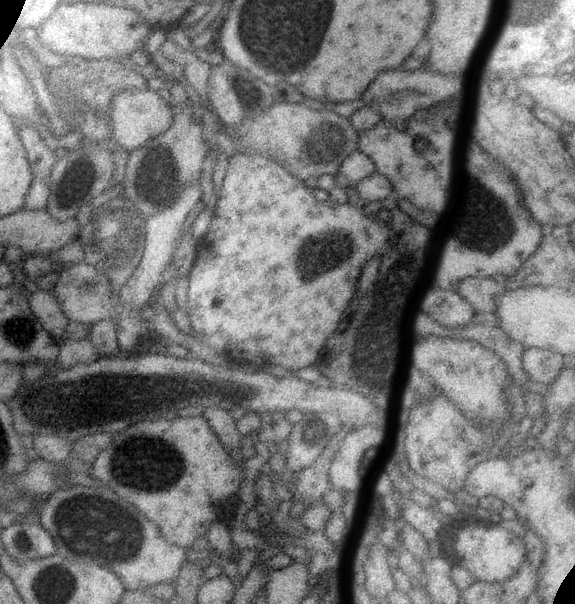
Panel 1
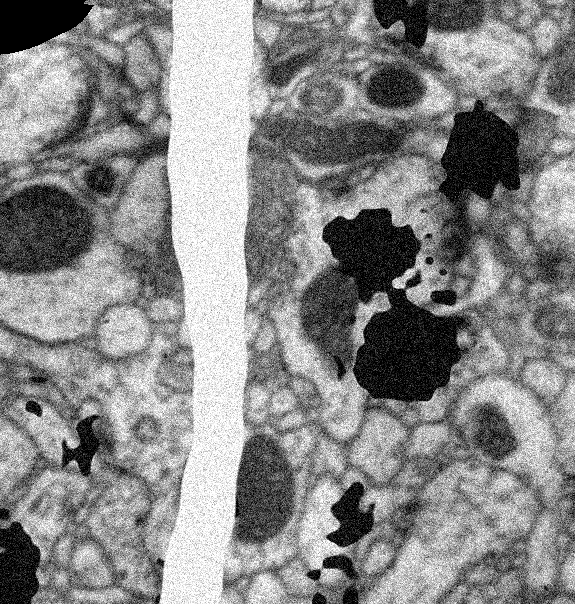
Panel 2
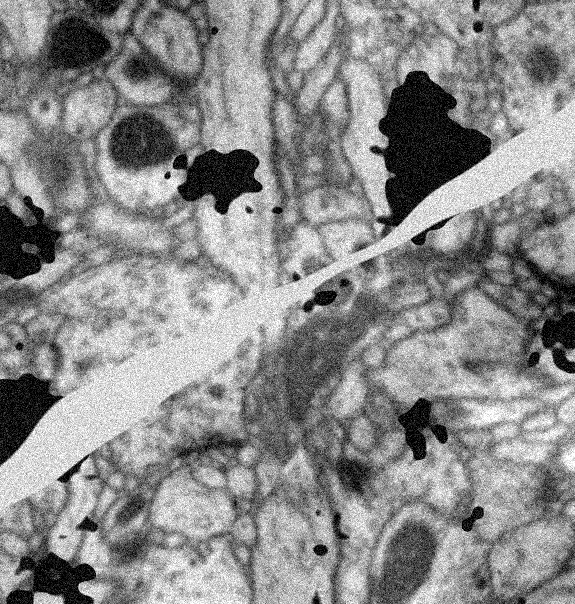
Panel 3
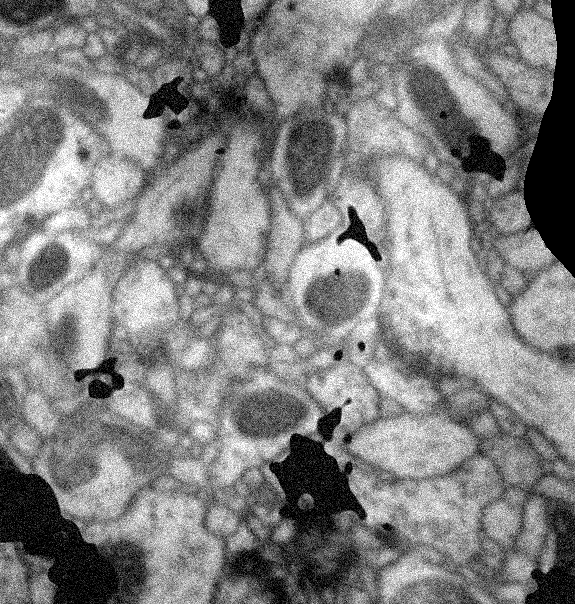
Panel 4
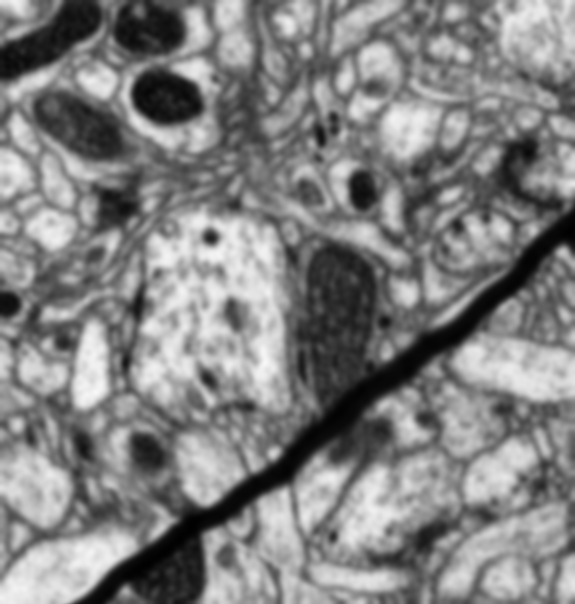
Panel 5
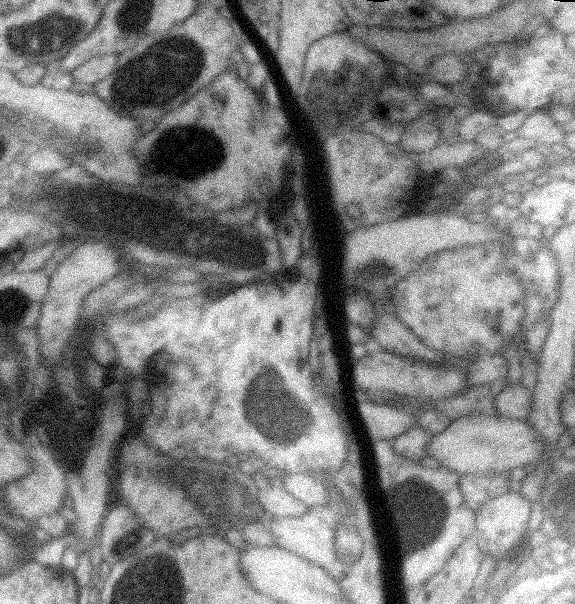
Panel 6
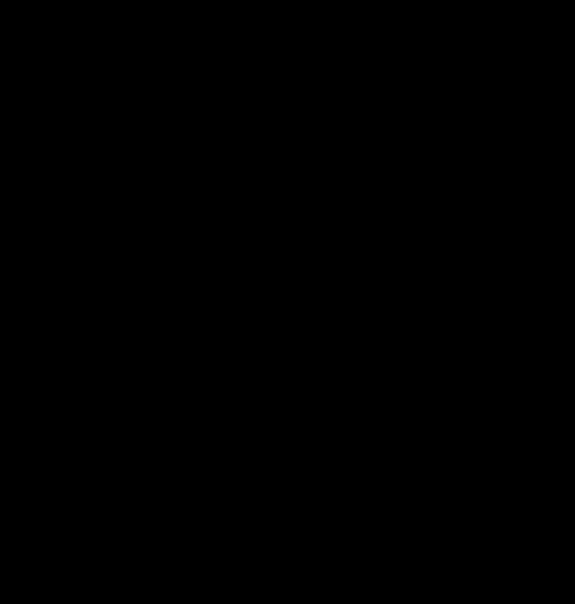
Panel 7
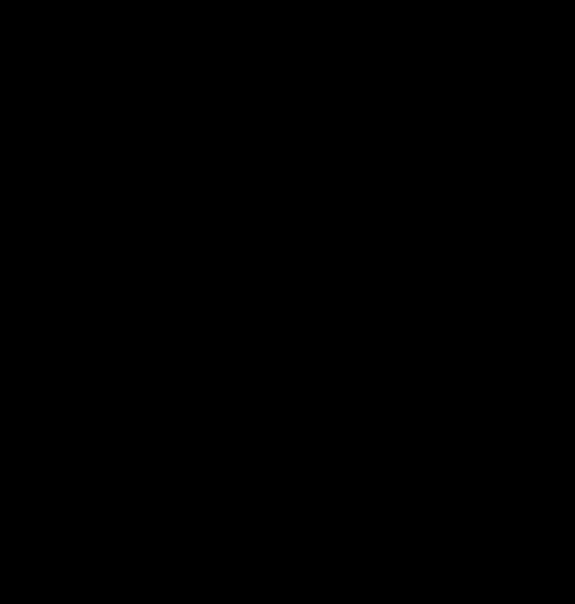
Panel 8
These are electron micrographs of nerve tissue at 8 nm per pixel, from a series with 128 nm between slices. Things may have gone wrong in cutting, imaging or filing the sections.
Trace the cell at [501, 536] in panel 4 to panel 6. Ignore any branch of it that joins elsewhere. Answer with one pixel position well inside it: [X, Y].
[504, 517]

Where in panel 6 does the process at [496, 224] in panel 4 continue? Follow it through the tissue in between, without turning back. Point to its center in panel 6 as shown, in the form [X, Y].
[558, 203]

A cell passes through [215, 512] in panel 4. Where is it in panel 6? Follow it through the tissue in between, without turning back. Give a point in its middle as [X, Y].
[286, 577]

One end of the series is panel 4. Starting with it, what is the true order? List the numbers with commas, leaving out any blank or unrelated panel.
4, 2, 6, 1, 5, 3

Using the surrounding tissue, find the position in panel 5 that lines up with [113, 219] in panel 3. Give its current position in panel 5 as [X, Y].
[157, 167]

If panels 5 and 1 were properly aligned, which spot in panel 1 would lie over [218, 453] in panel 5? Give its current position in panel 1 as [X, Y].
[311, 158]

